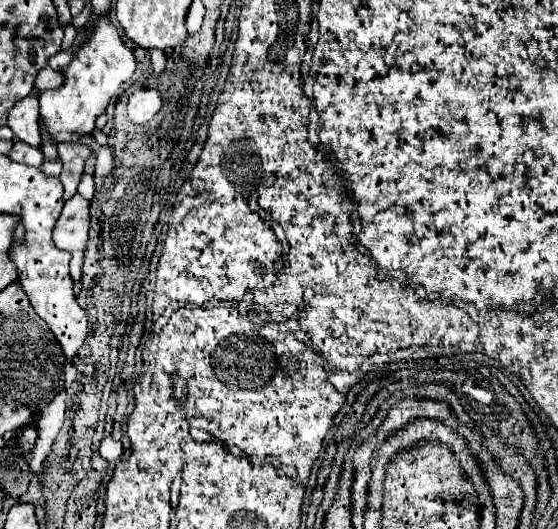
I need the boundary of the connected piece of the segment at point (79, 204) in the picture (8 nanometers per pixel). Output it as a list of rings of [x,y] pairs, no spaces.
[[[76,193],[70,201],[64,203],[62,215],[54,227],[56,247],[72,253],[70,273],[72,273],[76,287],[80,285],[84,251],[88,243],[88,229],[90,229],[90,205],[82,195]]]

